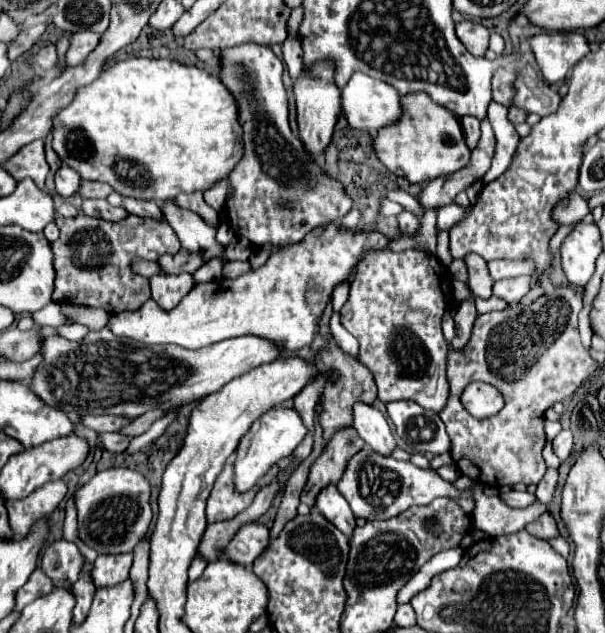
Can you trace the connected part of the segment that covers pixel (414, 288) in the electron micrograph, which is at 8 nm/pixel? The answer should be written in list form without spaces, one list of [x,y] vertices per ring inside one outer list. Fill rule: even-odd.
[[[375,251],[359,265],[351,293],[341,307],[341,325],[359,341],[357,359],[373,373],[377,399],[383,403],[411,399],[439,411],[447,403],[447,353],[441,319],[451,297],[447,267],[431,253]]]

